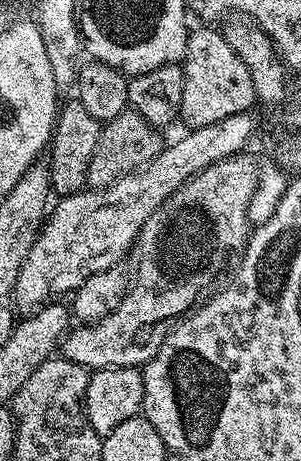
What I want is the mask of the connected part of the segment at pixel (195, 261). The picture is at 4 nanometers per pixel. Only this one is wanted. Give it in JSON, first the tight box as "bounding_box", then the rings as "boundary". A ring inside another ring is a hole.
{"bounding_box":[59,155,259,369],"boundary":[[[238,155],[236,157],[226,157],[224,161],[217,161],[213,165],[209,165],[206,169],[199,171],[191,179],[187,179],[176,189],[174,193],[159,208],[152,213],[147,219],[147,223],[143,223],[143,227],[139,231],[136,242],[131,250],[131,261],[133,257],[133,273],[131,269],[131,284],[125,291],[125,297],[119,303],[119,307],[115,307],[115,311],[111,311],[111,315],[107,315],[103,319],[92,323],[81,323],[76,327],[70,328],[65,334],[64,341],[59,346],[60,356],[66,357],[71,363],[79,363],[84,369],[106,369],[107,367],[131,367],[136,369],[143,367],[151,360],[159,351],[159,347],[163,347],[166,326],[161,326],[164,321],[168,323],[176,322],[178,319],[184,318],[202,300],[201,292],[216,279],[221,273],[221,268],[232,262],[244,250],[245,244],[249,242],[251,226],[248,219],[248,204],[252,202],[252,197],[256,193],[259,182],[259,172],[257,173],[257,165],[251,158],[246,155]]]}

